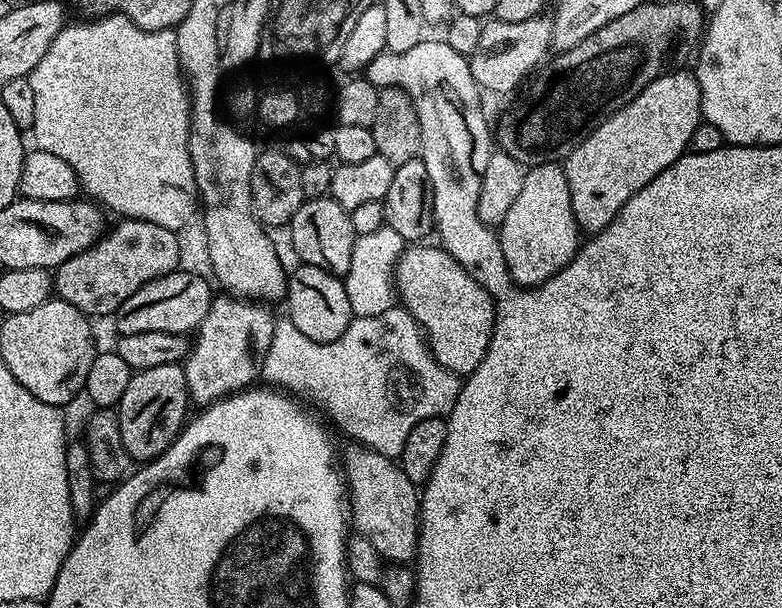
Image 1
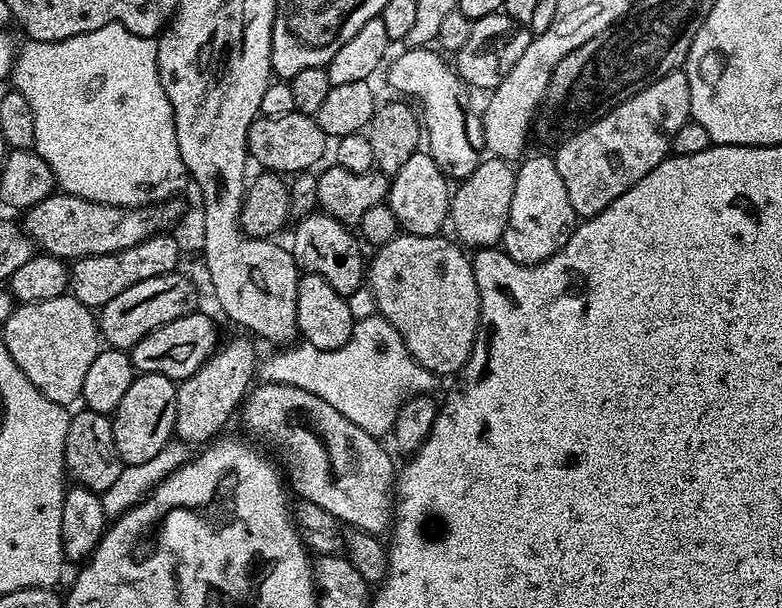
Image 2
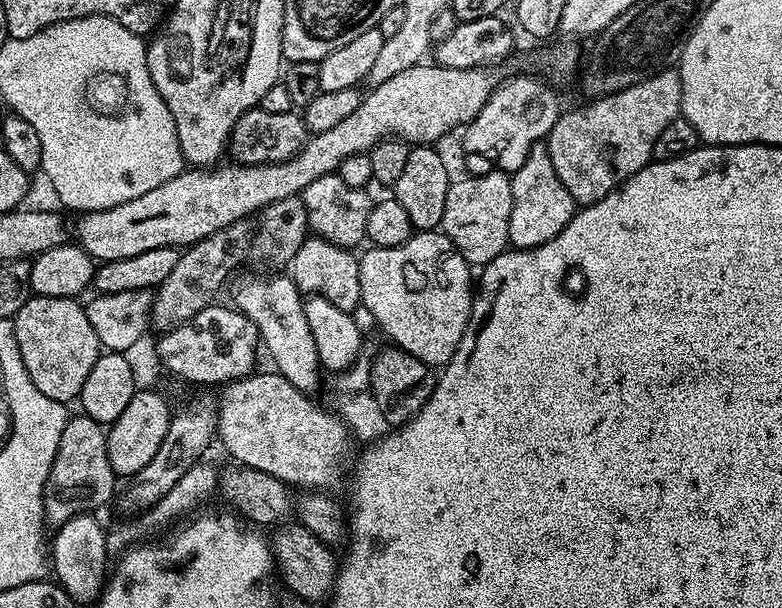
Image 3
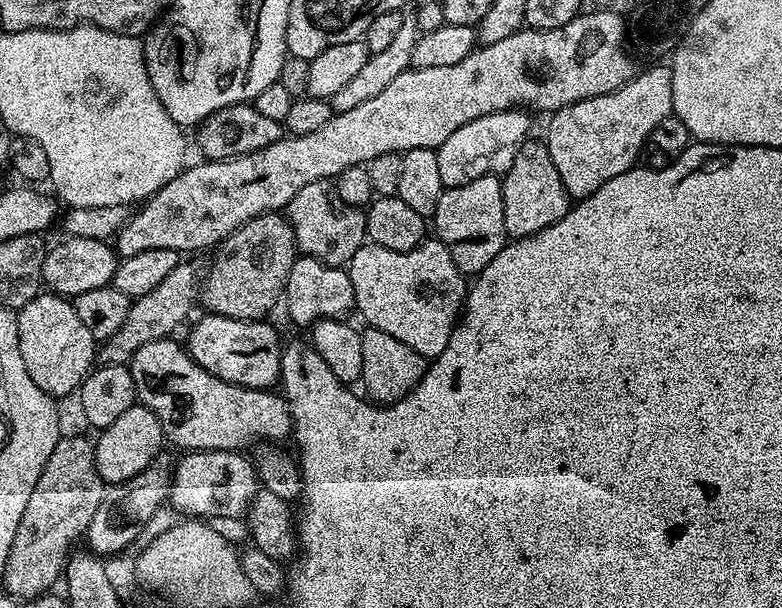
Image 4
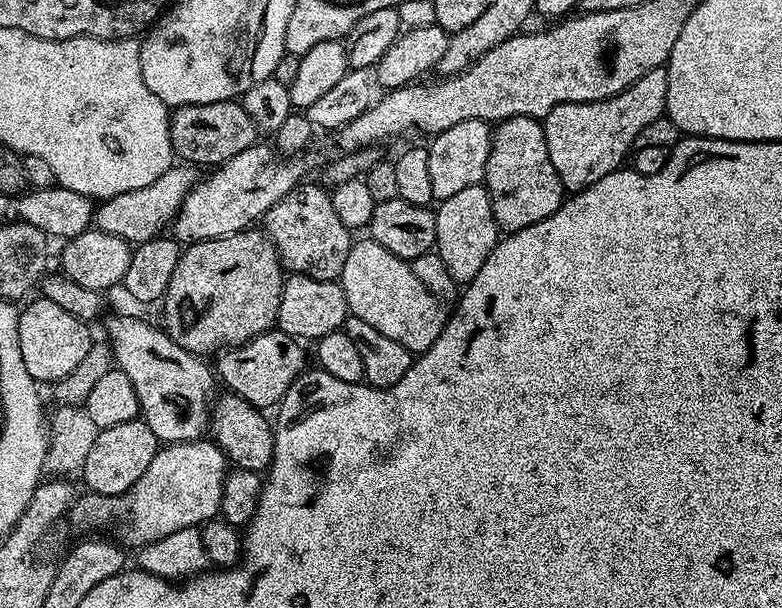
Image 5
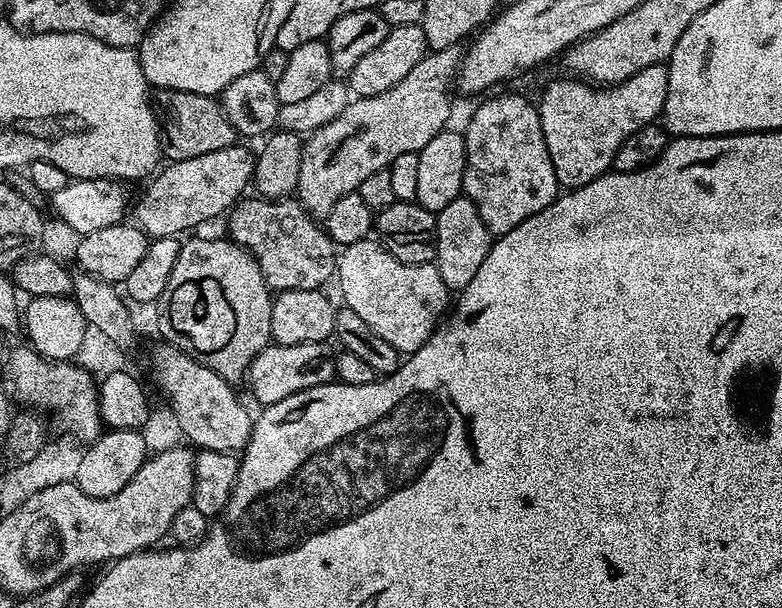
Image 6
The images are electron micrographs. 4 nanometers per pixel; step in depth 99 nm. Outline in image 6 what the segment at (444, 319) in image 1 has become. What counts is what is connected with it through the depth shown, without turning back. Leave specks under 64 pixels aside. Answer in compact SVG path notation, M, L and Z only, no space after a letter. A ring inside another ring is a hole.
M376 238L349 244L339 253L339 280L340 292L344 295L343 307L354 310L354 314L358 314L358 318L362 318L362 322L366 322L370 330L374 330L374 334L380 335L385 342L390 342L390 346L394 346L394 350L401 354L417 352L432 337L450 304L448 287L446 282L442 282L442 274L438 274L435 263L407 264L402 262L394 258L394 254L386 251L384 245Z

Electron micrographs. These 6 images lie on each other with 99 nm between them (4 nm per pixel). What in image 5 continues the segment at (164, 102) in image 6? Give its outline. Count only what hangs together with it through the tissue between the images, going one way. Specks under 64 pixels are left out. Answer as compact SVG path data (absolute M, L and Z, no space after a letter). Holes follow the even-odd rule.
M236 100L187 104L171 113L168 125L173 153L192 166L219 166L234 158L234 154L242 154L242 150L251 148L258 140L254 122L246 114L243 103Z

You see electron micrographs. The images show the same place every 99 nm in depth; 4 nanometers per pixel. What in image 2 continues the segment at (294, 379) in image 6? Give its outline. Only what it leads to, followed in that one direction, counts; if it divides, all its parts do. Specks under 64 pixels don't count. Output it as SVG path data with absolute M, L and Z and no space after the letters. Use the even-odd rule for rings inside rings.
M194 310L182 318L174 318L174 322L166 322L166 326L158 326L158 330L150 330L150 334L146 334L130 349L133 369L137 373L162 374L177 382L197 372L218 347L216 324L200 311Z

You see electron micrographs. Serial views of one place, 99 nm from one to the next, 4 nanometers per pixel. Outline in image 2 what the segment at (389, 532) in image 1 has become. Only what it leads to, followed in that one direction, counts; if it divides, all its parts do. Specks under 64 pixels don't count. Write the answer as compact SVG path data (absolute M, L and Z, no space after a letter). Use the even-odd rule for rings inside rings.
M257 383L242 405L242 416L243 412L245 430L252 436L261 436L280 455L279 463L286 469L287 483L299 499L314 502L314 506L322 506L322 510L334 514L341 525L358 532L380 536L391 529L394 523L394 485L398 480L398 468L392 465L393 453L388 453L377 437L362 430L362 426L354 426L350 418L338 414L334 406L322 402L318 394L298 390L298 386Z

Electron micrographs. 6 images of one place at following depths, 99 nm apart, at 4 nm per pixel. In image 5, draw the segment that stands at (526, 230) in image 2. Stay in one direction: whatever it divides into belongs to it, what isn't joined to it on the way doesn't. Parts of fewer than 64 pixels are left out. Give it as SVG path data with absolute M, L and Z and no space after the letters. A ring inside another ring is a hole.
M512 116L495 125L482 183L490 194L496 225L504 234L534 226L534 222L550 218L560 208L566 190L558 178L558 170L554 170L554 162L550 162L544 125L537 117Z

